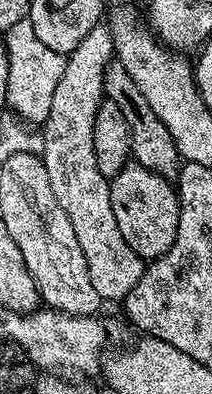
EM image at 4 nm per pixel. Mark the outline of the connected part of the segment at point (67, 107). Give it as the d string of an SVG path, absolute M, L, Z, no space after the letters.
M109 25L94 26L92 32L76 44L74 51L65 55L64 76L60 76L56 84L52 112L48 112L48 120L40 130L40 157L44 168L48 168L52 192L60 208L68 212L76 240L80 240L80 252L84 252L88 276L92 276L92 288L96 288L107 303L117 298L118 301L124 300L128 292L136 288L136 280L140 280L144 269L144 259L132 252L124 236L120 236L116 215L112 212L110 183L100 176L100 168L96 168L96 152L92 148L96 112L104 101L104 72L114 57L114 38Z

